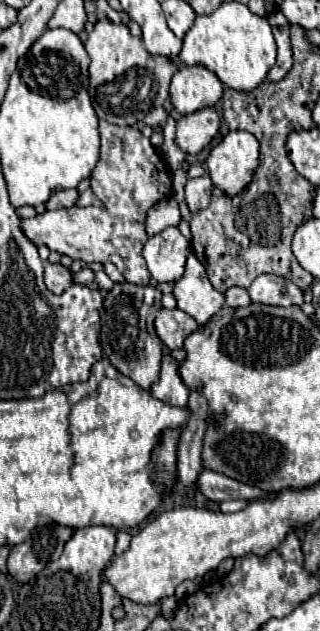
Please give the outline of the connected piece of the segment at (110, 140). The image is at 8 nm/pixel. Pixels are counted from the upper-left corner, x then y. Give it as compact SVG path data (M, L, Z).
M99 120L99 134L101 158L91 172L91 190L97 196L99 206L63 208L37 214L35 218L21 220L21 228L37 246L45 244L49 250L87 264L113 262L127 282L145 286L151 282L151 274L141 254L149 238L145 232L145 218L147 210L155 206L155 202L171 194L171 172L151 146L149 138L145 138L139 130Z

